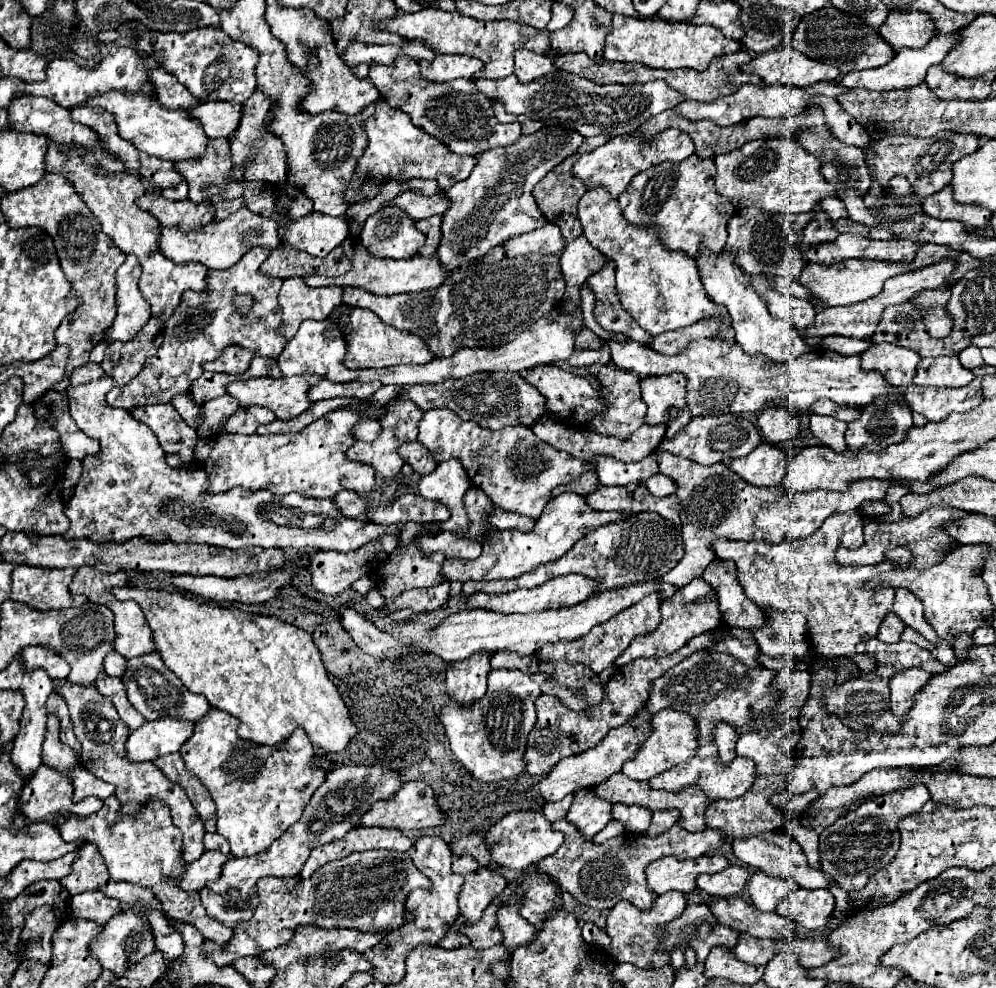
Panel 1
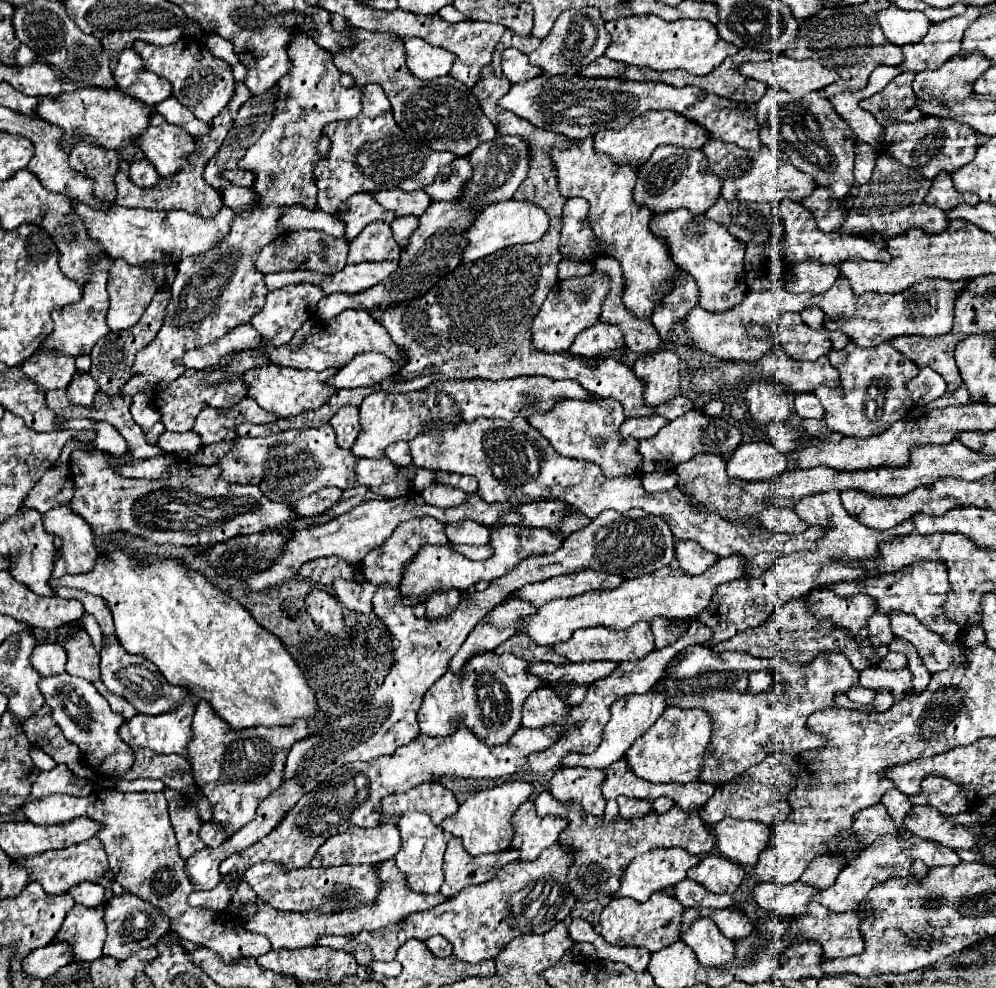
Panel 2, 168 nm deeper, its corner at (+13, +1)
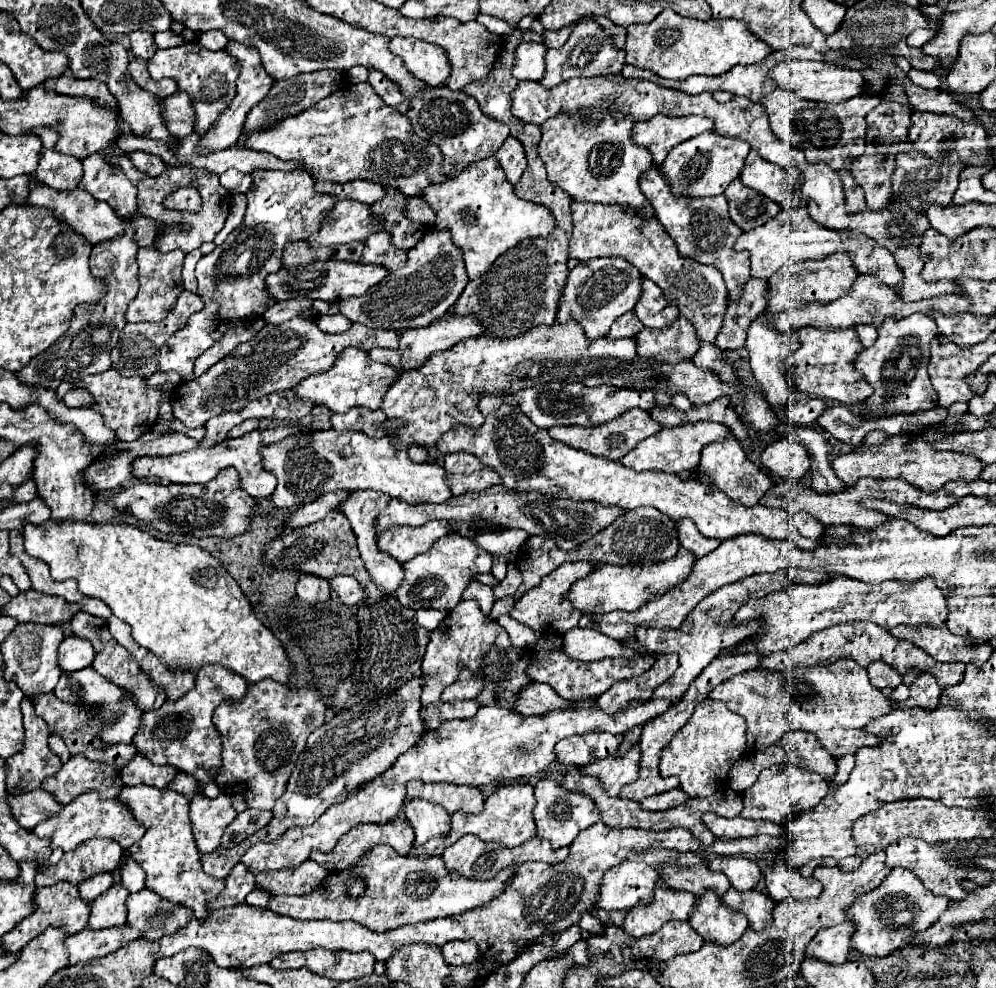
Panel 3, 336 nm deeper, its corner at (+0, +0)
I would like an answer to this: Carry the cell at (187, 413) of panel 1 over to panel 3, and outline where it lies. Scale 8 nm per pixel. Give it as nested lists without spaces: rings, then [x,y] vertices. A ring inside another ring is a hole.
[[[300,316],[278,326],[266,324],[250,342],[238,344],[230,356],[208,368],[200,378],[176,386],[170,398],[172,412],[188,428],[202,426],[222,410],[242,410],[252,400],[276,390],[294,388],[306,376],[326,372],[326,368],[330,368],[330,364],[338,358],[338,352],[348,346],[362,350],[398,348],[398,334],[372,330],[362,324],[352,324],[352,328],[344,334],[326,334],[316,326],[316,322]]]

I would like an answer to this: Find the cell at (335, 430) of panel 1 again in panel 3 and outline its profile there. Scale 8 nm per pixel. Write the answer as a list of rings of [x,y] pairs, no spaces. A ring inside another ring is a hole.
[[[318,430],[312,434],[292,436],[270,448],[262,448],[264,468],[278,478],[276,506],[300,508],[314,502],[318,496],[334,490],[378,490],[408,504],[442,504],[452,498],[452,490],[446,484],[446,470],[438,464],[418,464],[408,458],[408,448],[394,448],[392,436],[372,438],[364,432],[338,432]]]

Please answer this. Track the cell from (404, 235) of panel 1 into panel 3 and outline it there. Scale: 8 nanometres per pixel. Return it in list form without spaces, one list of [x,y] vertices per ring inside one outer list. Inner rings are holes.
[[[376,232],[368,238],[360,262],[384,266],[386,270],[398,270],[406,264],[406,252],[398,252],[390,244],[390,236],[386,236],[386,232]]]

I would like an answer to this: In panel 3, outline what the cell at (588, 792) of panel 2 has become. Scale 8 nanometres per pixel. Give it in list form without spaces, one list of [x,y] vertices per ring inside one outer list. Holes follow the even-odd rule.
[[[632,744],[632,748],[624,756],[608,756],[602,760],[594,760],[592,764],[584,766],[582,772],[590,776],[598,776],[602,780],[602,788],[610,796],[618,796],[618,792],[624,788],[624,784],[638,780],[640,770],[640,744]]]

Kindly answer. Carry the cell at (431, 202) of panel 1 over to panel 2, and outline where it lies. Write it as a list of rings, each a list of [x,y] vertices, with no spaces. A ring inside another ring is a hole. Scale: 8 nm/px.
[[[357,193],[341,205],[341,211],[337,211],[337,217],[347,223],[347,229],[345,229],[347,239],[353,239],[357,237],[357,233],[363,231],[365,225],[373,221],[385,221],[391,225],[397,215],[389,209],[383,209],[371,193]]]

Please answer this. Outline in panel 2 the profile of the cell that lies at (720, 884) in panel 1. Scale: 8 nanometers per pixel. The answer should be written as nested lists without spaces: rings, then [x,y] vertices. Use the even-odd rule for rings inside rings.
[[[709,855],[697,867],[687,871],[687,879],[701,883],[711,893],[729,893],[729,895],[741,885],[743,875],[745,871],[741,865],[719,855]]]

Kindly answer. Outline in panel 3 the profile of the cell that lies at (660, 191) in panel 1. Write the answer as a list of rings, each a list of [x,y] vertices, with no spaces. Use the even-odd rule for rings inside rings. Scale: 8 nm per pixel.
[[[704,132],[670,150],[668,158],[662,164],[662,172],[668,178],[674,194],[694,196],[694,198],[718,196],[724,194],[724,190],[734,178],[740,176],[748,152],[750,152],[750,144],[746,144],[744,140],[724,138],[714,132]]]

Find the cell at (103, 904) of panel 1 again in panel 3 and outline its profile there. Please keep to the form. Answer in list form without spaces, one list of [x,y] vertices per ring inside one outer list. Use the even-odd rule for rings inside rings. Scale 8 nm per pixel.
[[[98,872],[94,876],[90,876],[88,880],[84,880],[82,884],[78,884],[80,888],[80,896],[84,902],[92,902],[96,896],[100,896],[102,892],[106,892],[112,886],[112,874],[110,872]]]

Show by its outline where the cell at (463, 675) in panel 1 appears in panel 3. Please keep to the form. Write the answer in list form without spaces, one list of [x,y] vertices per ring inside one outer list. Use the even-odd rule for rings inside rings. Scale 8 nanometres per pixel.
[[[566,562],[566,564],[558,566],[558,570],[550,572],[536,588],[526,592],[526,596],[522,596],[522,600],[518,600],[518,604],[514,606],[514,612],[510,612],[512,618],[542,634],[564,634],[564,632],[576,628],[582,618],[582,612],[576,610],[570,600],[566,600],[566,594],[570,592],[574,582],[586,578],[590,572],[596,570],[596,566],[598,564],[594,564],[594,562]]]

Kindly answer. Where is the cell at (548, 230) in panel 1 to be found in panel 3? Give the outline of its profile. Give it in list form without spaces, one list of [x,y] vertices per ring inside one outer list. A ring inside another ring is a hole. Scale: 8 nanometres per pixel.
[[[494,156],[490,160],[482,160],[482,164],[472,164],[444,184],[428,186],[422,192],[422,198],[436,212],[432,226],[438,230],[450,230],[454,246],[462,250],[470,280],[482,276],[482,272],[486,272],[494,260],[506,252],[506,248],[518,244],[518,240],[546,236],[546,232],[552,232],[554,228],[554,218],[546,208],[514,196],[512,186]]]

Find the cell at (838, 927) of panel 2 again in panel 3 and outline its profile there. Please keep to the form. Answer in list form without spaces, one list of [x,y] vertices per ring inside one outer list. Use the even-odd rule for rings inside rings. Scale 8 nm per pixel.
[[[894,868],[882,886],[860,896],[848,912],[848,920],[856,924],[856,932],[852,936],[852,950],[864,956],[888,956],[894,950],[912,942],[916,932],[922,932],[934,924],[940,914],[948,908],[946,896],[936,896],[924,888],[918,878],[906,868]]]

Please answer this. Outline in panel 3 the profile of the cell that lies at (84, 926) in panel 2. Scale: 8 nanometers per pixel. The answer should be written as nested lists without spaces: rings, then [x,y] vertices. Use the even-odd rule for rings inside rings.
[[[112,884],[102,896],[98,896],[90,904],[90,920],[88,926],[94,930],[112,928],[118,924],[126,924],[126,898],[130,896],[128,888],[122,884]]]

